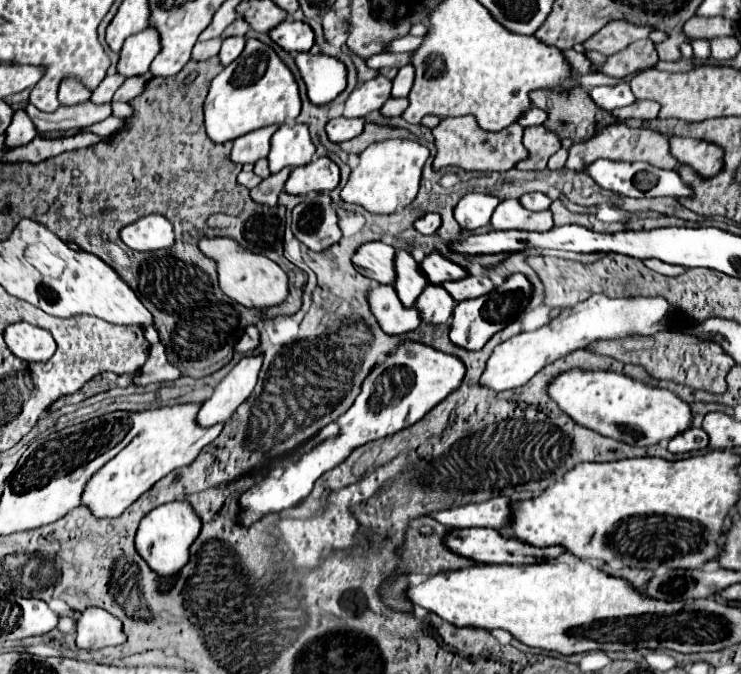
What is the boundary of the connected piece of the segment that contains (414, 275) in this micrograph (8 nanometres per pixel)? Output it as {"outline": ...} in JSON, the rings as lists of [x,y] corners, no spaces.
{"outline":[[[398,251],[396,259],[396,281],[394,281],[394,289],[398,291],[400,301],[406,307],[412,307],[414,301],[418,299],[418,295],[422,293],[422,289],[426,287],[426,275],[422,273],[420,265],[416,263],[416,259],[408,253],[408,251]]]}

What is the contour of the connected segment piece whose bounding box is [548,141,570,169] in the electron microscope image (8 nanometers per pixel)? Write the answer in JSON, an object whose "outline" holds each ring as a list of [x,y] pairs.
{"outline":[[[568,141],[562,145],[562,149],[558,151],[558,153],[554,153],[552,157],[550,157],[550,161],[548,161],[548,169],[560,169],[560,167],[564,167],[564,163],[566,163],[566,155],[568,155]]]}

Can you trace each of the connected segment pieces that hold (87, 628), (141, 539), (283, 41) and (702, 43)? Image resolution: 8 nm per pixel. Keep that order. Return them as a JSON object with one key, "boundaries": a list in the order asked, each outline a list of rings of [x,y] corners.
{"boundaries":[[[[86,607],[76,621],[76,645],[82,649],[102,649],[108,645],[122,645],[126,635],[120,619],[112,617],[100,607]]],[[[170,501],[144,515],[136,533],[136,549],[144,555],[144,561],[160,575],[176,575],[188,561],[188,547],[198,537],[200,519],[188,501]]],[[[284,21],[270,31],[272,41],[276,41],[284,51],[310,51],[314,45],[314,31],[310,25],[300,21]]],[[[697,39],[692,43],[692,48],[694,52],[694,56],[697,58],[709,58],[710,56],[710,43],[706,39]]]]}

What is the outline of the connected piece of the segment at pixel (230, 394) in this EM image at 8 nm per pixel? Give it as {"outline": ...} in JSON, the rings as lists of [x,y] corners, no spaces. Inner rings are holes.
{"outline":[[[264,355],[242,357],[238,365],[220,381],[212,397],[204,401],[204,405],[198,411],[198,423],[204,427],[226,423],[238,409],[238,405],[244,403],[252,393],[262,361]]]}

